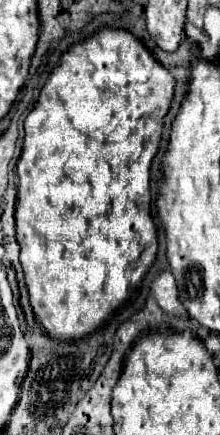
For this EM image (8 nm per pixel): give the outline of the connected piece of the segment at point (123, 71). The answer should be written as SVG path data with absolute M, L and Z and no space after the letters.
M98 29L94 35L74 43L66 53L62 53L60 63L50 73L46 85L40 91L38 103L30 111L30 115L24 121L26 137L24 137L24 149L18 159L18 199L16 199L16 241L20 245L20 263L26 275L26 285L30 293L30 305L34 309L36 319L46 329L52 339L58 341L72 341L82 339L88 331L94 331L96 327L104 325L106 317L122 305L130 291L140 285L142 277L146 275L148 267L154 261L158 241L156 241L156 227L150 217L150 161L154 159L158 145L160 145L160 133L162 133L162 119L168 113L170 99L174 95L174 77L170 71L154 59L154 55L146 49L146 45L134 37L126 29Z

